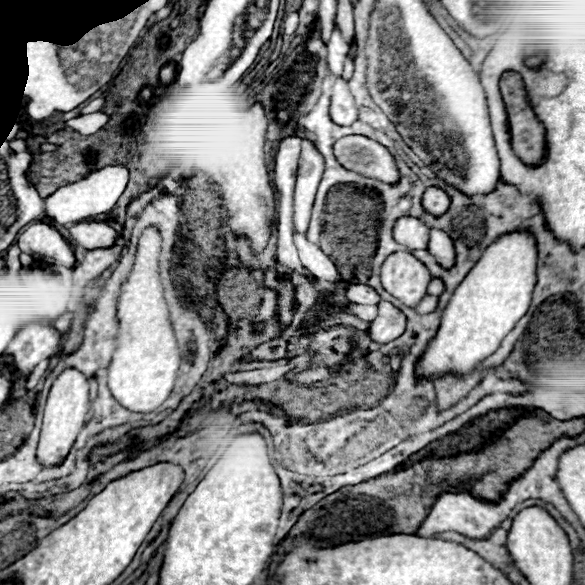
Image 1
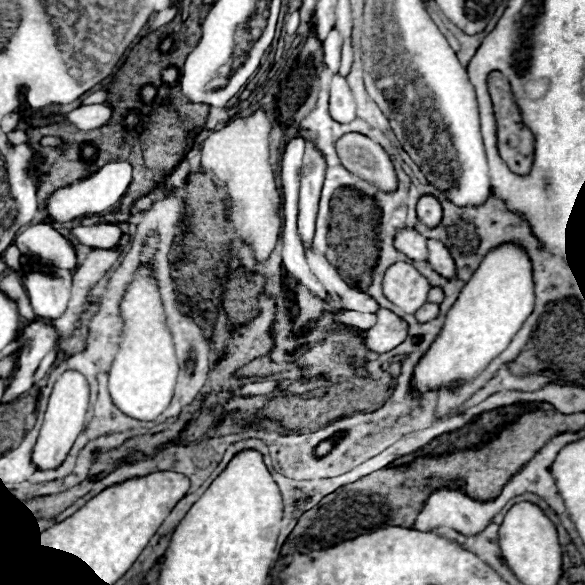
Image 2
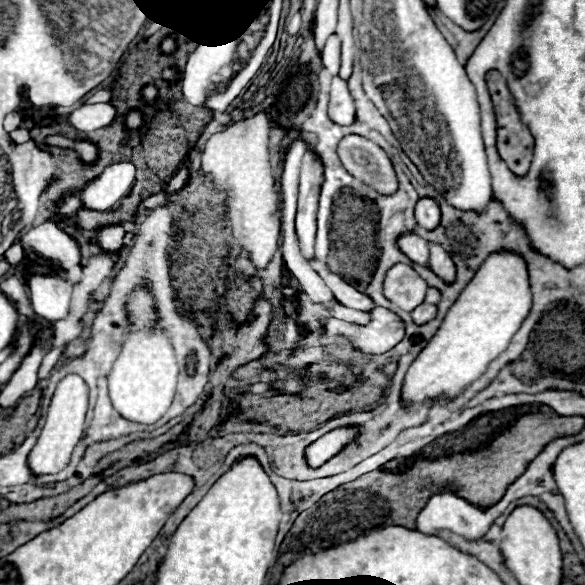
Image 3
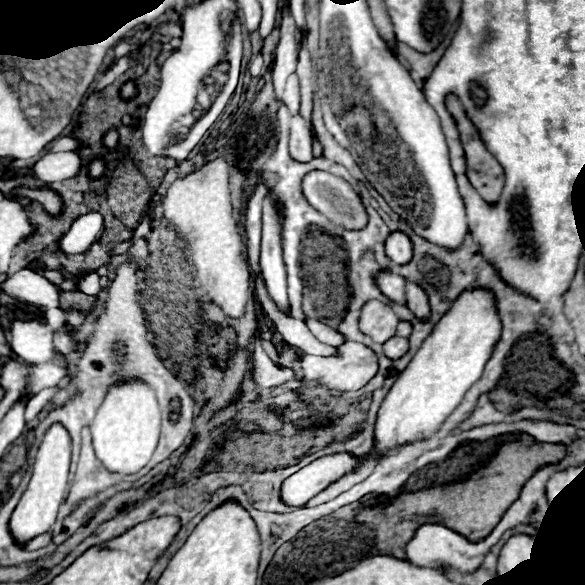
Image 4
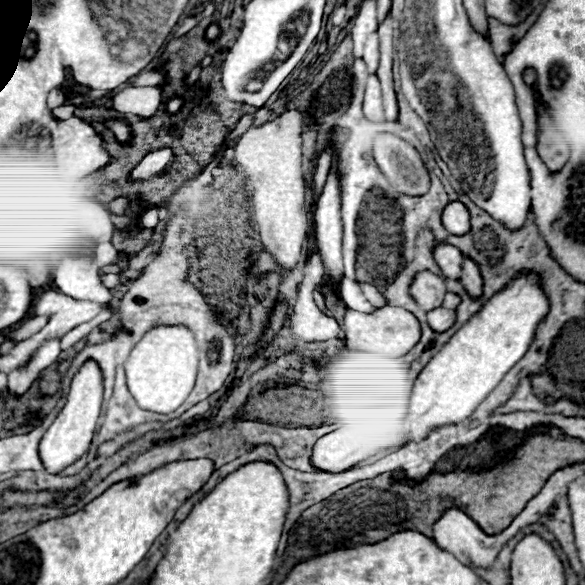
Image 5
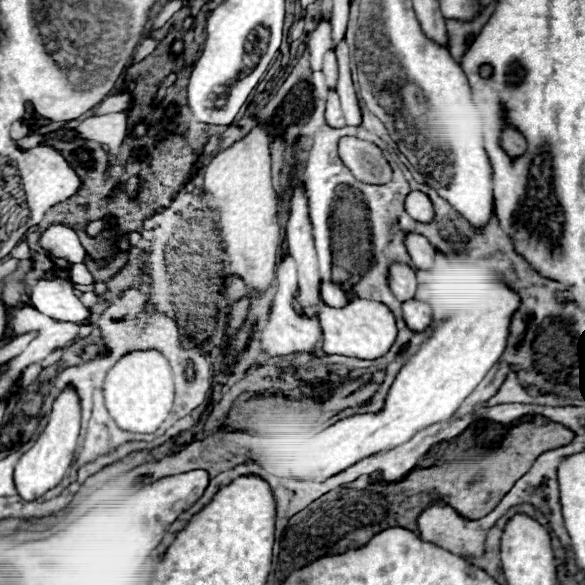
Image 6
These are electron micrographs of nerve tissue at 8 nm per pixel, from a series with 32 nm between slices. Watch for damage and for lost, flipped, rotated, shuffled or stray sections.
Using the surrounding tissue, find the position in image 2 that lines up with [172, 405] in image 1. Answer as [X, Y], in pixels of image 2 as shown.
[171, 413]

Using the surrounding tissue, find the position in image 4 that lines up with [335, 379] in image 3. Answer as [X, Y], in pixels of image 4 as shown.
[315, 416]

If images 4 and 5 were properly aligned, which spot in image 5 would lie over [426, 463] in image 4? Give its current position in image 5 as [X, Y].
[459, 443]

